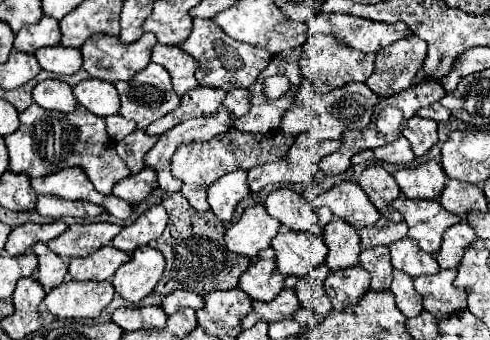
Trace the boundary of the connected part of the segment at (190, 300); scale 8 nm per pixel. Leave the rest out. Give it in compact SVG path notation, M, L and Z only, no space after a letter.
M177 290L177 292L171 292L169 296L165 296L165 300L161 302L161 308L165 310L165 314L175 314L177 310L181 308L201 308L203 304L203 298L195 292L187 292L187 290Z

